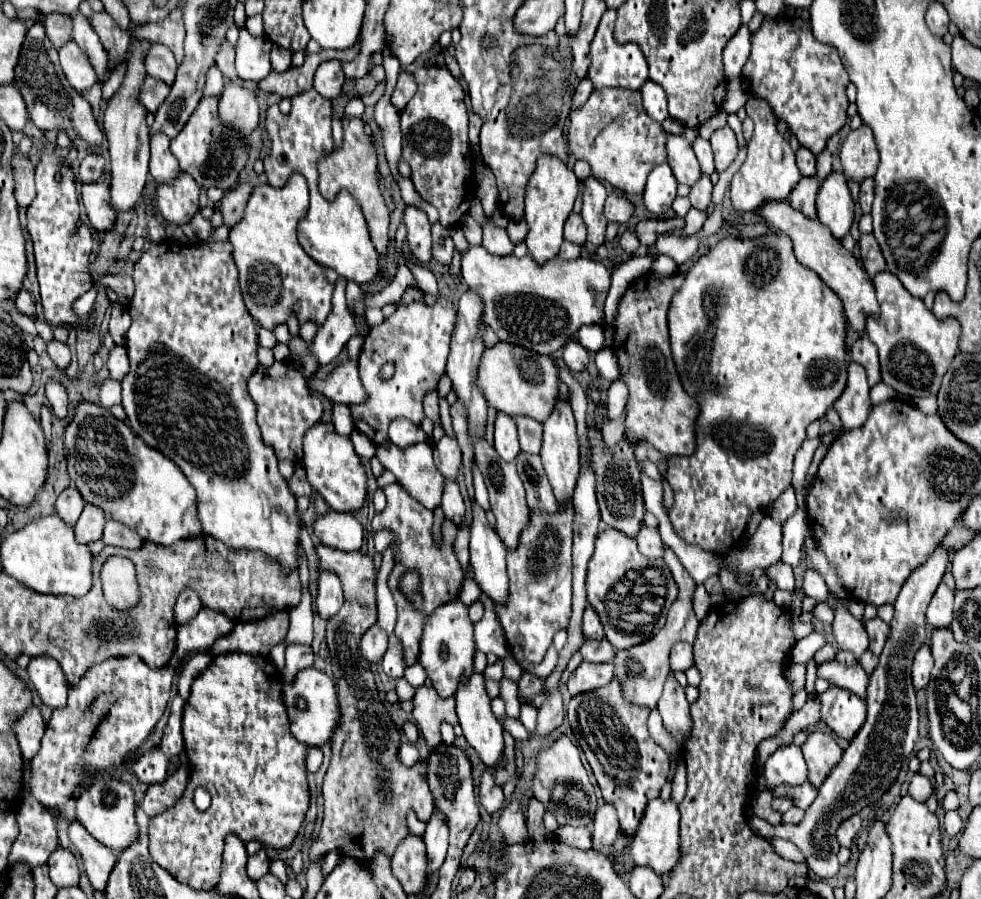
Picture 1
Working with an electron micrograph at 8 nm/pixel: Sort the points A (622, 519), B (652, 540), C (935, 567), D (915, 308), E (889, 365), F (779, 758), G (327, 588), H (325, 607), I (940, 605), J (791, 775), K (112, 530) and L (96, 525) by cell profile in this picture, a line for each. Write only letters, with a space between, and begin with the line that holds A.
A
B
C
D E
F J
G H
I
K
L

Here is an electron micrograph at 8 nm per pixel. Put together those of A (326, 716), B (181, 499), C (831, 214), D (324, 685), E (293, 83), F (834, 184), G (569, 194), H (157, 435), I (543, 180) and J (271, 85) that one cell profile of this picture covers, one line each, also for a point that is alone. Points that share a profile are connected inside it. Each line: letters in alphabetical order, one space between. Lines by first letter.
A D
B
C F
E J
G I
H

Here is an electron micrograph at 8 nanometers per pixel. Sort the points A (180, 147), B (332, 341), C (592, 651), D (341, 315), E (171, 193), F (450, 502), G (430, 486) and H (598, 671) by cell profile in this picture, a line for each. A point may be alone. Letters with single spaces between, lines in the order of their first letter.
A
B D
C
E
F
G
H

